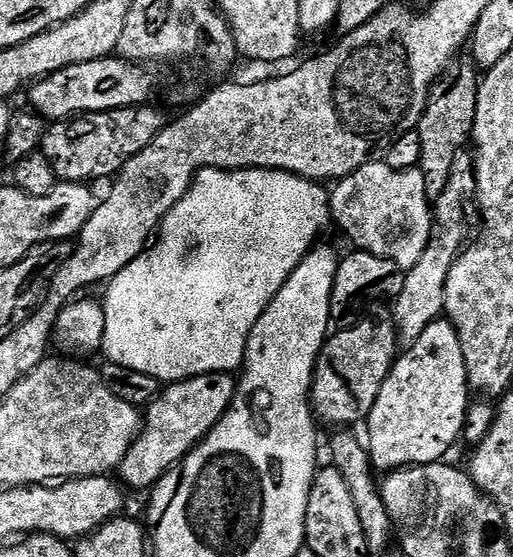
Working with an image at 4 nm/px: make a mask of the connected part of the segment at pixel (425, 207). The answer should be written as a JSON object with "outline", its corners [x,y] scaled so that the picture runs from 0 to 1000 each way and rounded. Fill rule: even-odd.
{"outline":[[[737,285],[665,320],[639,348],[647,395],[708,454],[762,465],[786,485],[801,485],[836,442],[848,411],[840,355],[828,343],[819,302],[770,307]]]}

